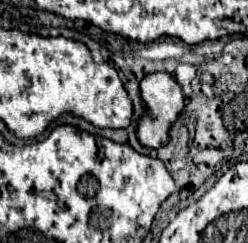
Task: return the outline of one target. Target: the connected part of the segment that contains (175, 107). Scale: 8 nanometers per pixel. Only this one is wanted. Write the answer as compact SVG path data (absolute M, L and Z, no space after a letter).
M149 73L141 79L139 83L141 89L141 101L145 105L145 113L139 119L137 125L137 139L143 147L149 149L161 149L163 145L169 143L169 131L173 129L175 121L181 117L181 113L185 111L185 95L183 95L183 87L181 83L169 75L169 73Z

